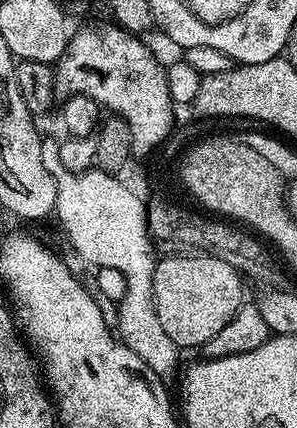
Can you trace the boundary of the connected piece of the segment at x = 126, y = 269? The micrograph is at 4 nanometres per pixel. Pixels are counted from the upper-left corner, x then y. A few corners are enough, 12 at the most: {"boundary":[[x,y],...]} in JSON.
{"boundary":[[41,160],[54,217],[92,267],[117,268],[119,341],[153,373],[178,371],[153,300],[147,208],[104,170]]}

